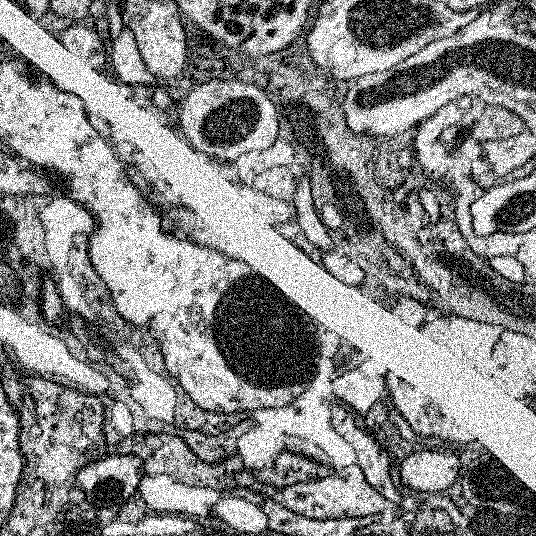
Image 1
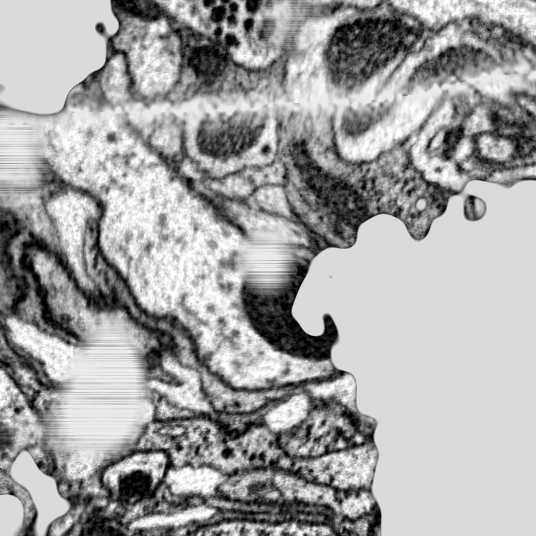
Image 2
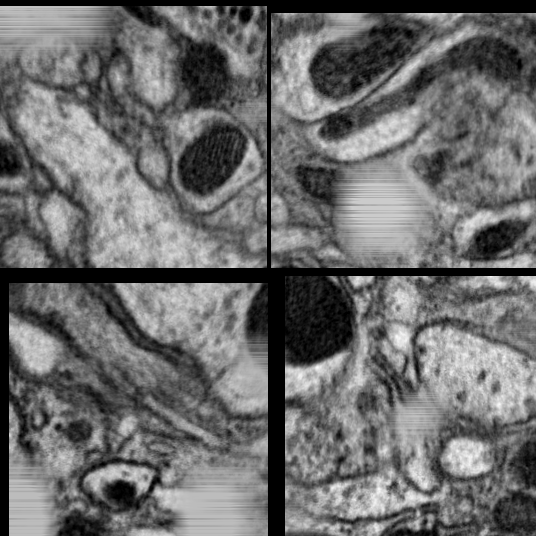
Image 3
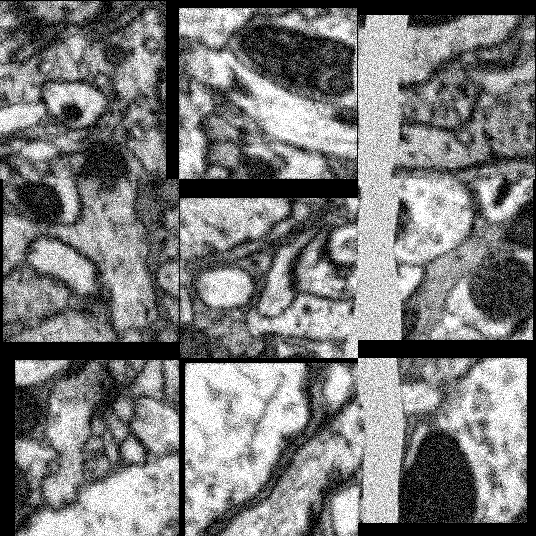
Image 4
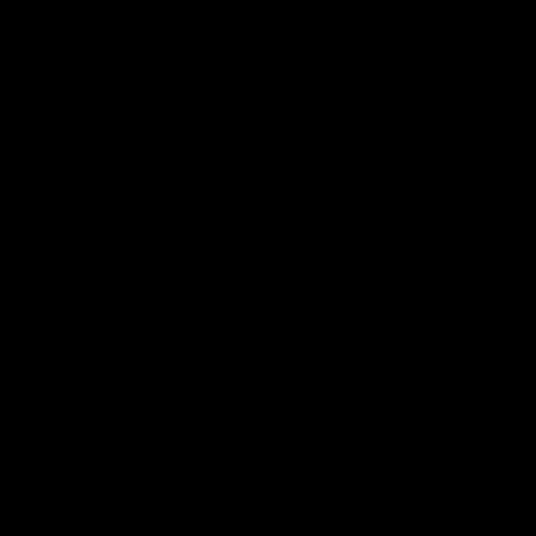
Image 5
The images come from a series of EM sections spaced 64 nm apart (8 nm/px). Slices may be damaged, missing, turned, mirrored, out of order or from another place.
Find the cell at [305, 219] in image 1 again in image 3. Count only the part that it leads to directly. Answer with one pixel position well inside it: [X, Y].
[331, 254]

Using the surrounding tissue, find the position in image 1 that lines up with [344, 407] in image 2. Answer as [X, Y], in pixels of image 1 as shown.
[307, 440]

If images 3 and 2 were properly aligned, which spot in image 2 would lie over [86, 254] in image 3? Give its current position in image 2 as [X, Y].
[94, 247]

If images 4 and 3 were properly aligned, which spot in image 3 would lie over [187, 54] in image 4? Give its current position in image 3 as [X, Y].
[479, 35]

